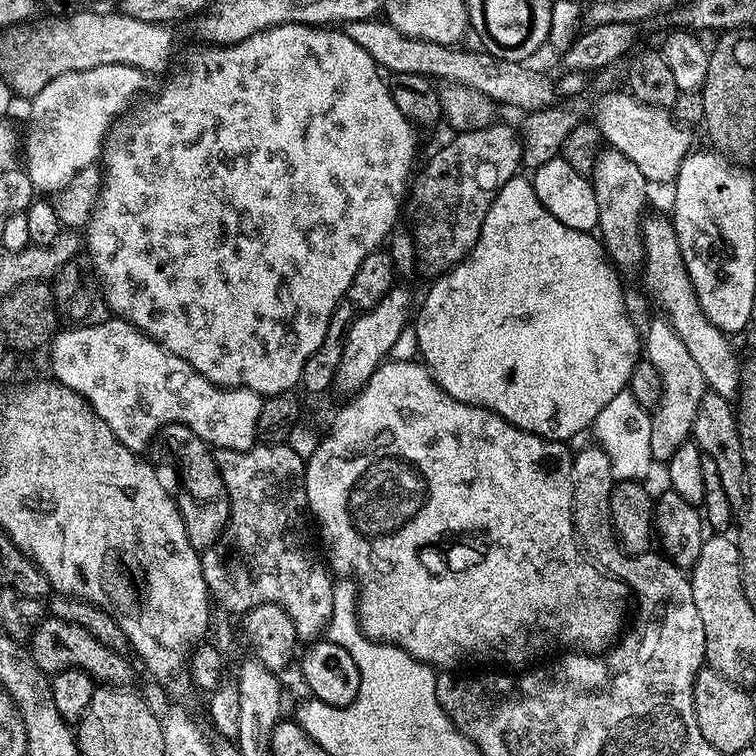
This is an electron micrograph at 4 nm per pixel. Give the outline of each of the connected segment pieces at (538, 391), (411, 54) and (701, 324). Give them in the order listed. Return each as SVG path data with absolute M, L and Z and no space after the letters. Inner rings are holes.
M517 174L510 182L506 182L506 186L502 186L496 201L490 206L484 232L480 235L480 241L472 248L472 253L451 272L439 277L433 283L436 285L429 290L424 305L421 308L419 305L418 315L414 320L420 347L419 359L431 372L438 386L458 402L473 404L475 408L485 408L488 412L498 414L506 422L533 432L544 440L572 442L579 432L584 432L587 428L589 431L595 425L598 414L602 414L606 402L610 402L614 394L625 391L631 385L632 371L642 360L642 332L641 329L636 329L635 322L628 317L628 308L624 305L624 288L620 285L619 275L621 273L608 259L603 243L592 232L570 230L570 226L562 226L562 222L558 222L558 218L554 218L554 214L550 214L550 210L542 206L538 194L532 189L531 179L527 175Z
M380 18L371 20L351 20L346 31L366 54L374 58L374 62L389 73L402 76L427 76L440 82L465 84L486 94L497 105L509 104L512 108L525 108L531 114L557 103L558 88L544 72L536 68L527 68L527 63L518 60L500 60L487 50L480 52L463 52L463 47L435 44L429 40L410 38L402 34L392 24ZM437 76L437 77L436 77ZM440 79L440 80L439 80Z
M645 215L642 225L644 238L644 288L648 296L661 308L663 319L682 338L686 350L690 350L690 358L702 370L705 385L719 396L735 397L740 390L741 361L736 361L736 352L732 349L729 337L720 328L715 328L706 318L706 310L702 310L702 302L698 302L698 294L694 290L694 282L686 270L686 262L682 258L682 250L678 246L676 225L664 216Z

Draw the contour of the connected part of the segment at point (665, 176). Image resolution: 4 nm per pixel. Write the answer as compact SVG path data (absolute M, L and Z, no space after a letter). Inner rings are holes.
M608 92L596 104L594 123L603 143L616 148L648 179L649 185L671 185L680 173L680 167L693 151L692 136L685 125L677 122L671 111L655 108L624 92Z

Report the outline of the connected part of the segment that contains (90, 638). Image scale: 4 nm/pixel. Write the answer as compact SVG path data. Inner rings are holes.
M44 618L34 629L30 643L32 661L46 673L55 674L77 668L91 676L97 685L127 689L133 687L131 659L128 656L119 656L114 650L110 650L110 646L102 646L102 642L98 642L94 634L82 630L82 626L74 626L55 618Z

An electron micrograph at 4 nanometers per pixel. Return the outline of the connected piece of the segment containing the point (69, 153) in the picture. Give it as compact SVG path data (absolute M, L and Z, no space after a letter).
M115 64L62 74L54 82L46 82L39 94L31 97L28 136L26 132L22 140L22 156L25 161L28 159L26 171L33 186L39 191L41 188L44 194L59 191L76 172L96 164L101 159L109 128L133 103L132 95L144 80L145 73L137 68Z

